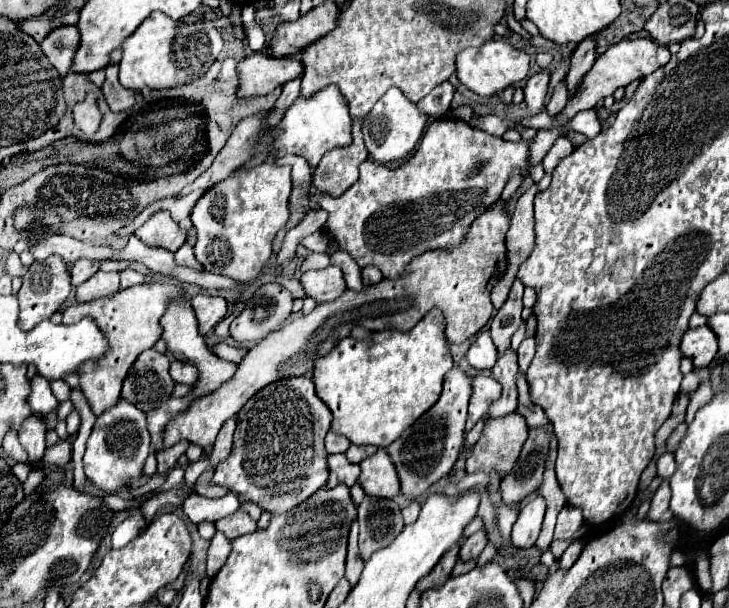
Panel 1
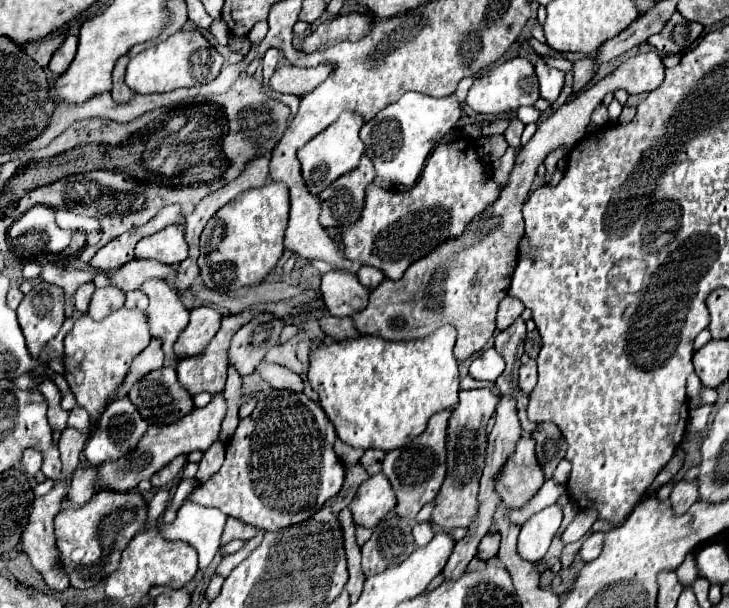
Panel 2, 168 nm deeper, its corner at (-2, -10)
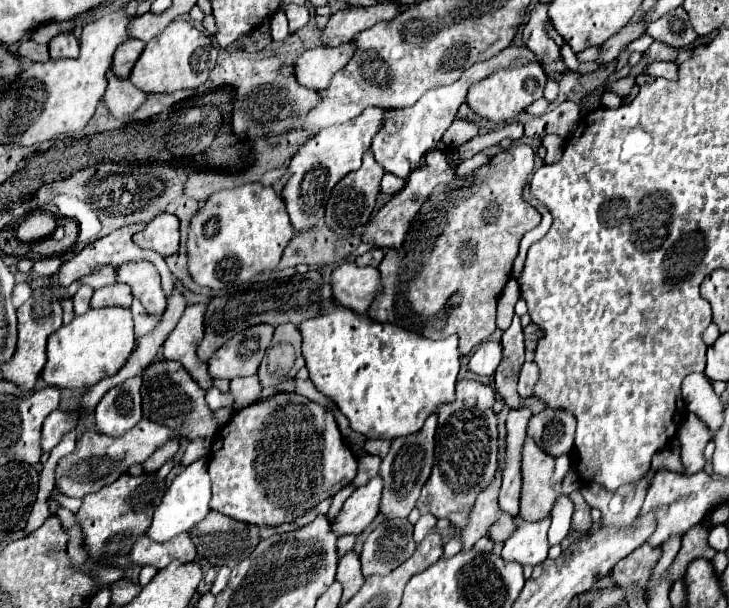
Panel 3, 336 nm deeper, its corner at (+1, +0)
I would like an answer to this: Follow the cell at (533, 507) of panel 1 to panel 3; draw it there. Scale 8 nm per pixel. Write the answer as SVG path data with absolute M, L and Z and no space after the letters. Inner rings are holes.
M518 518L518 530L504 542L502 558L506 562L518 562L522 566L536 566L548 558L548 528L550 518L540 522L524 522Z

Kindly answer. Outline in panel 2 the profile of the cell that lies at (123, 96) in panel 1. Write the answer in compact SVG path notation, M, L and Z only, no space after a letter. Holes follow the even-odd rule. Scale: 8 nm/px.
M127 56L119 58L117 64L115 64L115 70L113 70L113 90L111 90L111 96L113 96L113 100L119 102L119 104L125 104L125 102L129 102L129 100L135 96L135 94L125 86L125 82L123 82L127 62L129 62Z

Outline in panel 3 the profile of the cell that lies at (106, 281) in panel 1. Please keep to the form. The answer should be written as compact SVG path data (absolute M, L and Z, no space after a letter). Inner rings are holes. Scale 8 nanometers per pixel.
M114 282L108 284L100 290L94 292L90 306L92 308L106 308L106 306L122 306L122 308L130 308L132 304L132 292L128 284L122 282Z

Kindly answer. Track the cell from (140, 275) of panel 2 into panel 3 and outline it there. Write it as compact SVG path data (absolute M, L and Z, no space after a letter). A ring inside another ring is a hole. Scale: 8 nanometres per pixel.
M104 266L104 268L80 278L80 284L88 284L92 288L102 288L110 282L116 282L116 268L114 266Z

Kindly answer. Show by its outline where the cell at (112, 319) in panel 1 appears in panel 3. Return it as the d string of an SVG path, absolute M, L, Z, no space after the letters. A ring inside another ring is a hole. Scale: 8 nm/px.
M100 308L76 316L48 338L48 362L42 380L56 388L94 386L102 378L114 376L134 350L134 322L128 308Z

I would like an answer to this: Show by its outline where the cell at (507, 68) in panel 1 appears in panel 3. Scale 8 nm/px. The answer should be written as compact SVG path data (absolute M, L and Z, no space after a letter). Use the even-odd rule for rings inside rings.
M536 64L514 66L514 68L510 68L510 70L498 70L496 74L488 76L484 82L478 82L476 86L470 88L466 104L468 104L478 116L502 124L502 122L506 122L506 120L516 118L516 116L518 116L522 110L526 110L532 102L536 102L538 98L542 98L546 80L548 80L546 72L542 70L542 66L536 66Z

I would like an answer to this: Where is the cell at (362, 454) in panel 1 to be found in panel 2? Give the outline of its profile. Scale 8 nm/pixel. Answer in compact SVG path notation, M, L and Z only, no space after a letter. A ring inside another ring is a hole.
M369 448L365 450L365 454L361 456L359 464L367 470L369 476L381 472L381 464L383 464L383 458L385 458L385 452L383 450L375 450L375 448Z

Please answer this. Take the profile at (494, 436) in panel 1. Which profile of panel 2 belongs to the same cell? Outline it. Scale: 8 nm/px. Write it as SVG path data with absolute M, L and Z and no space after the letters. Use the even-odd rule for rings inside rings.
M525 434L495 478L495 490L507 508L521 508L543 486L543 472L535 460L535 440Z

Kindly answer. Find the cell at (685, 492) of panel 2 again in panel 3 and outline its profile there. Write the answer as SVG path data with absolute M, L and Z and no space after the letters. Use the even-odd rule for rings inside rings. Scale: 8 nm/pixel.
M690 412L682 422L682 426L678 428L678 440L686 474L700 472L706 462L704 448L712 440L712 432L708 430L708 426L696 414Z

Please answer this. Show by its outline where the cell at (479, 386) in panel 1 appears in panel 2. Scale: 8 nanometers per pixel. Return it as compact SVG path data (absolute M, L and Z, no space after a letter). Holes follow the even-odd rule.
M489 388L459 392L459 404L455 406L455 412L449 420L447 478L443 482L443 488L439 490L439 496L435 498L437 506L431 516L431 522L437 522L447 532L453 528L469 526L477 516L477 510L479 510L477 492L479 492L479 480L481 480L481 472L483 472L485 446L487 446L485 426L487 426L487 420L495 412L497 402L499 402L499 396L495 396Z

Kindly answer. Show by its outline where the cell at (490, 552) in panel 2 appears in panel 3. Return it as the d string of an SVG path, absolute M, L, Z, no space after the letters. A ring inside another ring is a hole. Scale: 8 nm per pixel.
M502 512L502 516L490 526L488 534L494 542L506 542L514 530L516 530L516 516Z

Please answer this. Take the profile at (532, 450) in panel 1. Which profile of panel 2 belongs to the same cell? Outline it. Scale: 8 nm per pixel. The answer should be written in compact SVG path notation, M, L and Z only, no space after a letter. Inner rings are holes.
M543 422L537 426L535 432L531 432L531 436L537 442L537 446L535 446L537 462L543 468L545 480L549 480L553 476L557 464L565 458L567 444L563 440L563 434L559 432L559 428L555 424Z

